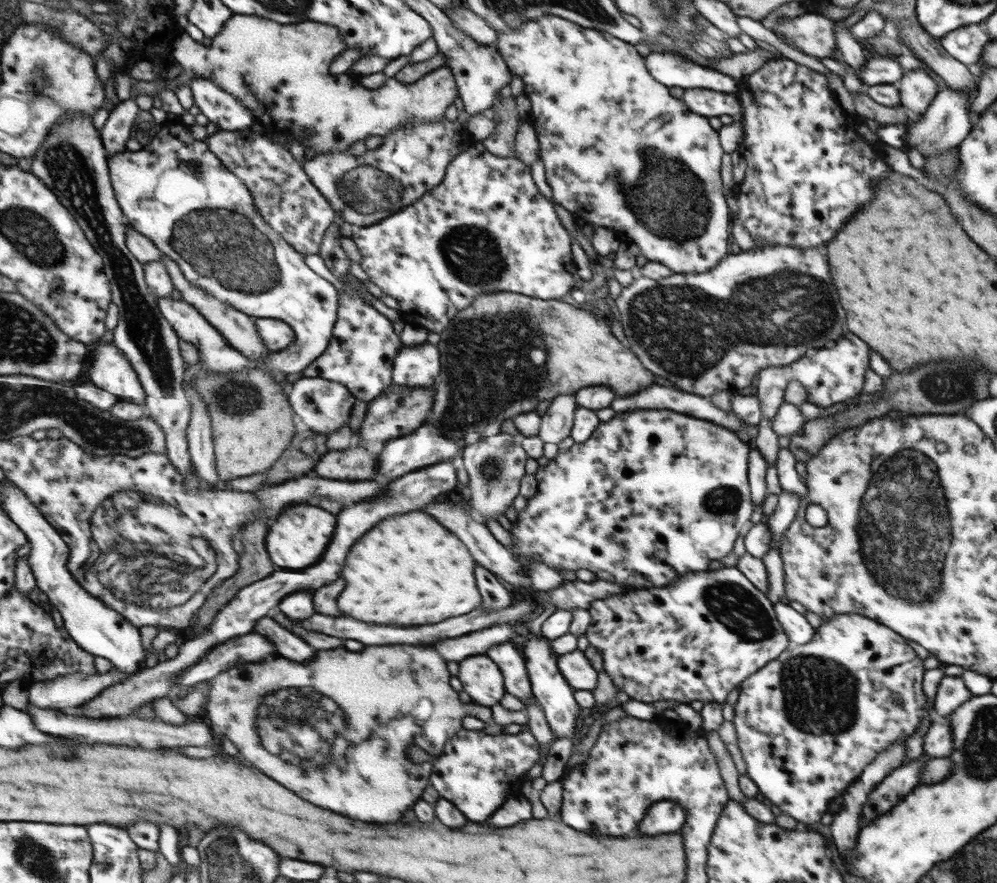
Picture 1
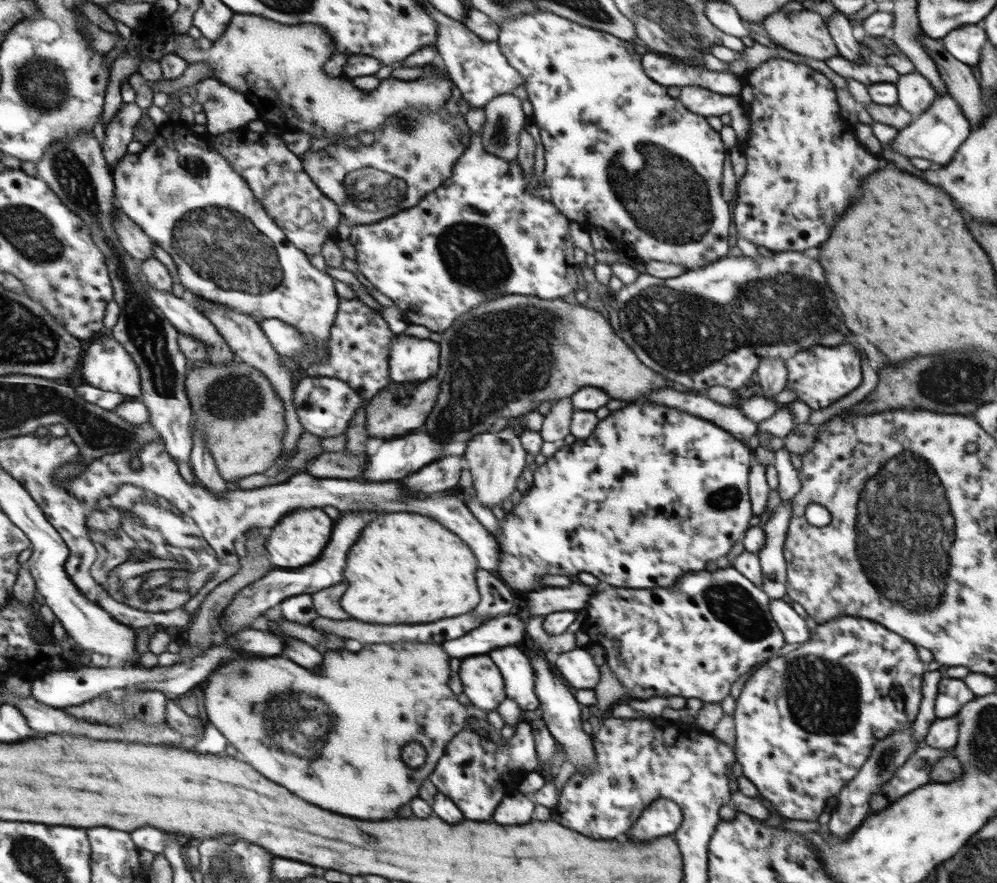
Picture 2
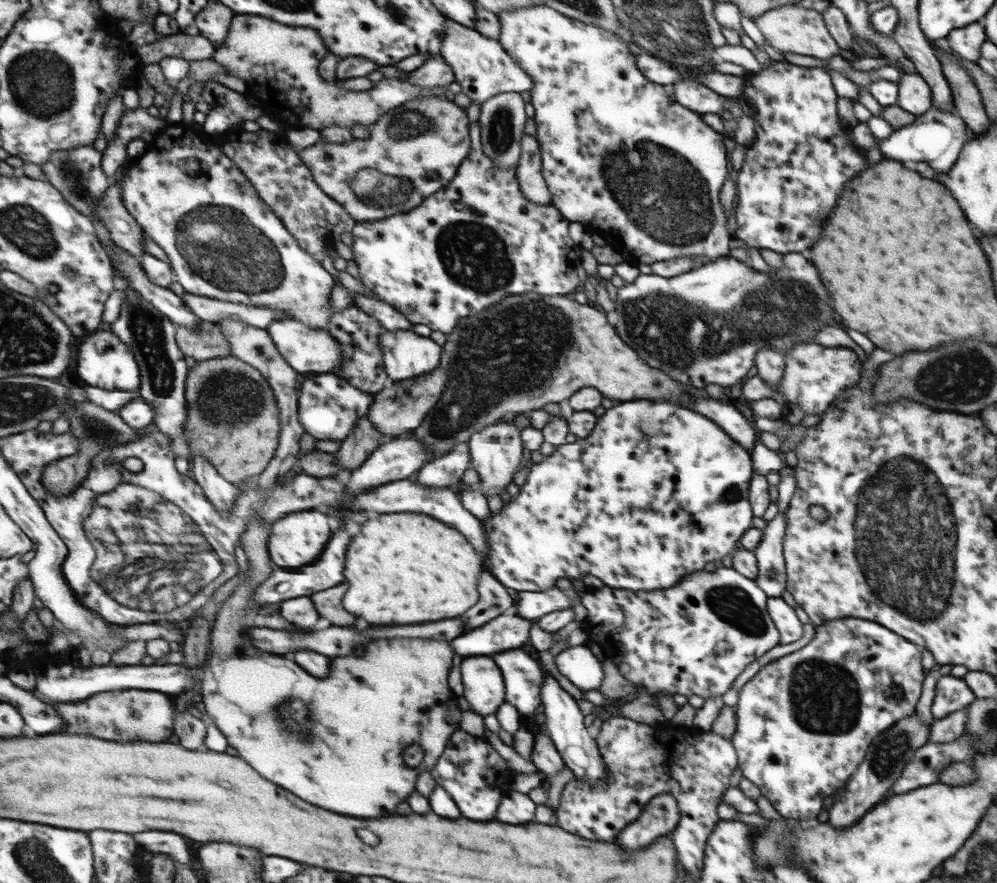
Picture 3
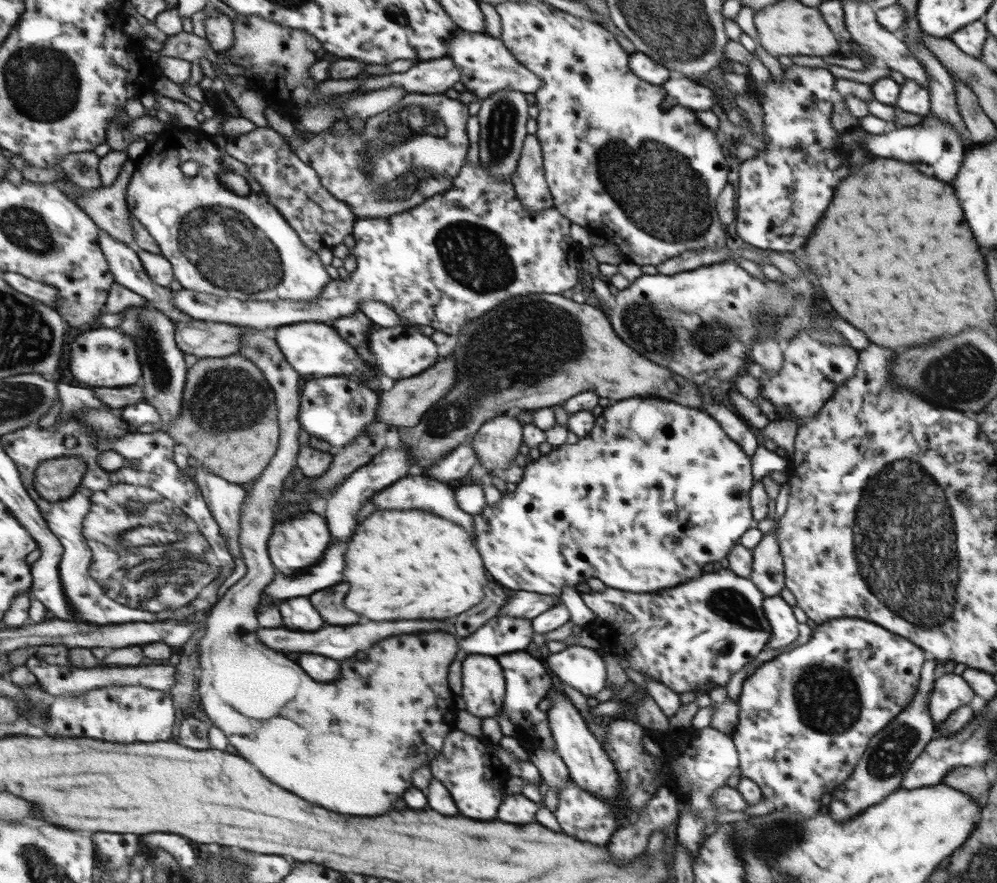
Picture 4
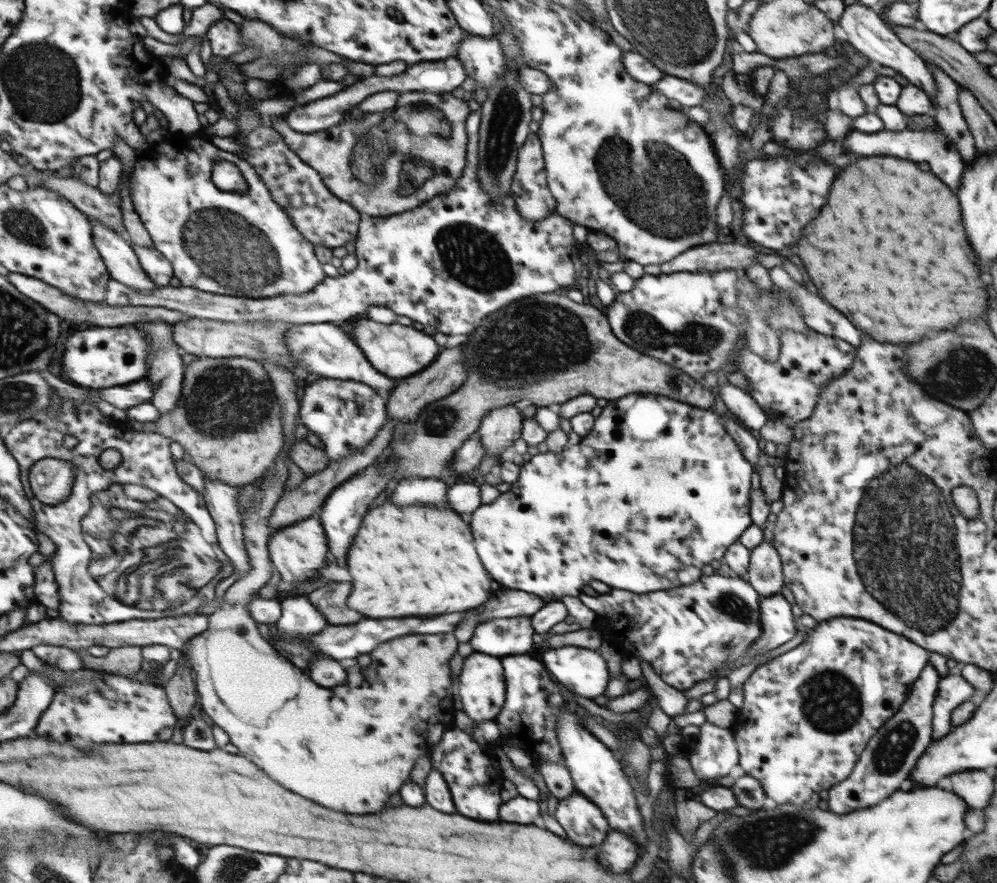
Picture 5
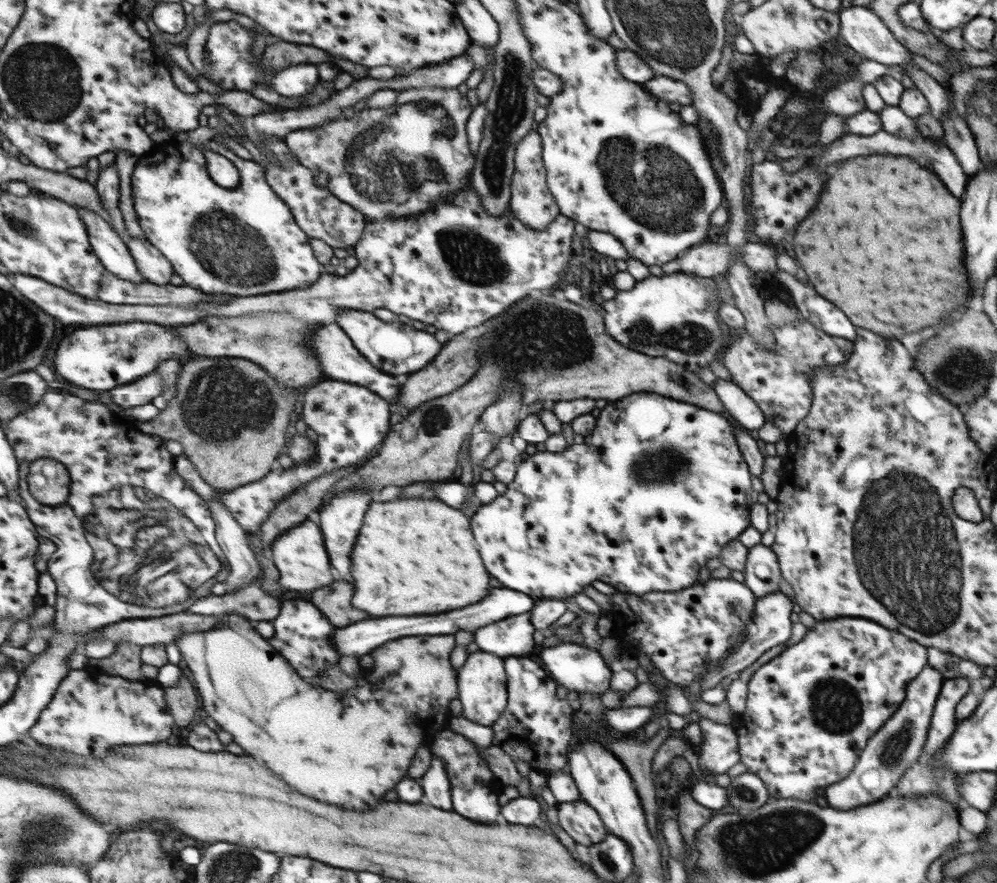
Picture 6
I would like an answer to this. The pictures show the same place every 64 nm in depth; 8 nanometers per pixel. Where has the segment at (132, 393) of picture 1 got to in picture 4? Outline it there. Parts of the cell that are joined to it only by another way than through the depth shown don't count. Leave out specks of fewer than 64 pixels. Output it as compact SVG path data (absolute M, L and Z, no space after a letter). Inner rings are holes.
M101 327L85 334L79 334L71 343L69 362L71 372L79 382L85 382L87 388L133 387L142 381L144 366L140 358L140 346L135 338L123 333L120 328Z

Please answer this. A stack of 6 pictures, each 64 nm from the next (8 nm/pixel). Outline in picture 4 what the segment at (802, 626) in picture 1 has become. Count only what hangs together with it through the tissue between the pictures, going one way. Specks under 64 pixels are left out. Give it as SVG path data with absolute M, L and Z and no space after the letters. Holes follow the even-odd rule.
M779 595L764 597L764 616L772 627L772 635L768 640L768 648L784 647L797 638L797 621L791 606L787 605Z

